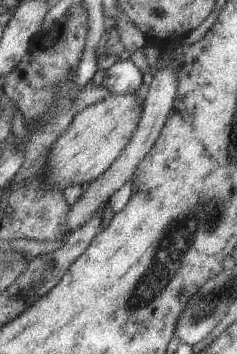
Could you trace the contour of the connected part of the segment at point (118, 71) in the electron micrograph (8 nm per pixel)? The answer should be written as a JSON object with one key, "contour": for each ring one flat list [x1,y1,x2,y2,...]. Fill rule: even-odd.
{"contour":[[127,59,106,70,101,88,116,95,135,95,141,84,142,72,131,59]]}

